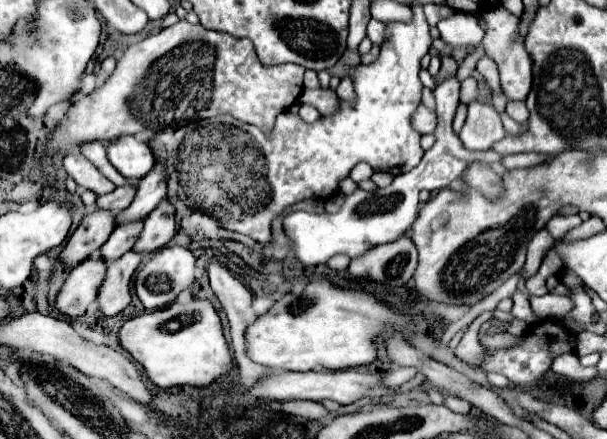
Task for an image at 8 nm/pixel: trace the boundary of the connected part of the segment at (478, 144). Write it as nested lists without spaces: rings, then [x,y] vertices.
[[[479,82],[479,90],[481,96],[469,104],[467,122],[459,134],[463,148],[473,152],[491,150],[491,146],[505,136],[505,128],[501,124],[499,114],[485,104],[485,100],[489,100],[489,92],[483,82]]]

